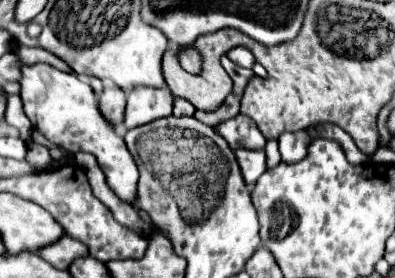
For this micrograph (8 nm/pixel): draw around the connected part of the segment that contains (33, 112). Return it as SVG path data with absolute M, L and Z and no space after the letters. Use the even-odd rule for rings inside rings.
M36 63L22 69L20 83L20 99L24 105L26 117L32 121L34 129L38 129L50 143L56 143L60 149L76 153L86 151L96 155L98 165L102 167L110 189L134 207L136 203L136 187L138 187L138 169L136 163L120 135L116 135L114 127L102 117L98 111L96 95L90 85L80 81L76 73L62 73L46 63Z

